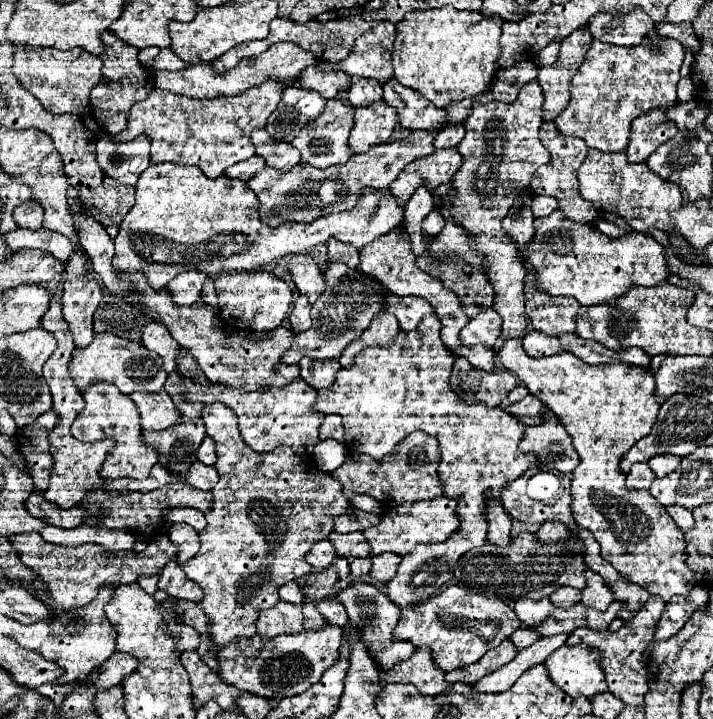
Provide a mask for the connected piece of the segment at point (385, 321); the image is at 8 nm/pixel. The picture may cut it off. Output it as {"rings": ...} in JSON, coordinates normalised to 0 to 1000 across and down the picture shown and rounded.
{"rings":[[[540,434],[534,437],[534,442],[523,445],[523,453],[518,453],[518,459],[512,459],[512,465],[506,465],[506,470],[501,470],[501,476],[492,476],[484,484],[484,492],[478,495],[478,509],[489,512],[495,509],[495,501],[501,492],[506,492],[515,481],[546,481],[557,465],[562,462],[557,442],[551,442],[551,437]]]}

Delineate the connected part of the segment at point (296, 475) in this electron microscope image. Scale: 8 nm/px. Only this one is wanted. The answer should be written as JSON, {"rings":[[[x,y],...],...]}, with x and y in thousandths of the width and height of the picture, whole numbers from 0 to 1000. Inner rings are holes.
{"rings":[[[293,562],[285,567],[285,587],[290,592],[290,604],[302,612],[304,618],[304,656],[307,656],[307,670],[302,673],[302,679],[296,682],[299,687],[299,707],[293,712],[288,712],[288,720],[290,720],[290,732],[279,740],[279,754],[282,754],[282,762],[279,768],[257,787],[262,804],[271,804],[282,821],[285,821],[285,834],[282,834],[282,848],[288,851],[290,857],[290,879],[293,879],[293,890],[296,890],[296,904],[302,907],[302,912],[318,898],[324,896],[327,890],[338,890],[338,887],[355,887],[358,885],[358,862],[360,862],[360,854],[366,851],[366,846],[377,846],[377,843],[386,843],[391,837],[391,826],[388,821],[400,812],[400,809],[408,809],[408,807],[419,807],[431,798],[436,798],[436,787],[428,782],[428,771],[436,765],[436,759],[442,754],[447,754],[450,748],[459,748],[464,740],[467,740],[467,715],[484,715],[484,709],[489,709],[489,698],[478,682],[478,670],[473,670],[464,659],[456,659],[445,651],[442,643],[433,643],[428,637],[422,637],[419,631],[411,629],[411,623],[405,620],[394,620],[394,623],[386,623],[380,629],[358,629],[352,626],[346,618],[341,618],[341,609],[335,604],[335,592],[332,592],[332,579],[327,576],[327,570],[316,562]]]}

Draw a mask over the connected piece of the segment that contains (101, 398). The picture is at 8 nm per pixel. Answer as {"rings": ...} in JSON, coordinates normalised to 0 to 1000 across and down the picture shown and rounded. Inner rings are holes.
{"rings":[[[142,531],[136,537],[128,537],[125,542],[114,542],[119,554],[119,567],[111,573],[100,592],[100,604],[108,612],[130,615],[142,609],[158,609],[161,623],[153,629],[153,637],[147,640],[142,651],[144,665],[206,665],[209,654],[220,645],[220,629],[215,623],[206,623],[198,615],[198,579],[192,565],[178,548],[170,548],[164,537],[153,537],[150,531]]]}

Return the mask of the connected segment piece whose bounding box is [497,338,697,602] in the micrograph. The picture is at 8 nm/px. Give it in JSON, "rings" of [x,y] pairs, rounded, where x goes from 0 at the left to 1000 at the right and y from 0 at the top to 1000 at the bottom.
{"rings":[[[711,470],[697,498],[748,551],[787,581],[804,609],[804,623],[812,631],[812,648],[801,659],[804,718],[815,734],[832,740],[843,757],[843,773],[857,782],[868,798],[910,826],[927,829],[933,837],[947,826],[964,832],[978,809],[961,784],[964,754],[958,740],[938,720],[933,704],[913,693],[910,684],[882,682],[877,676],[879,659],[868,654],[871,637],[910,604],[921,584],[924,559],[916,517],[865,501],[829,509],[798,490],[742,498],[731,481],[731,470]]]}

